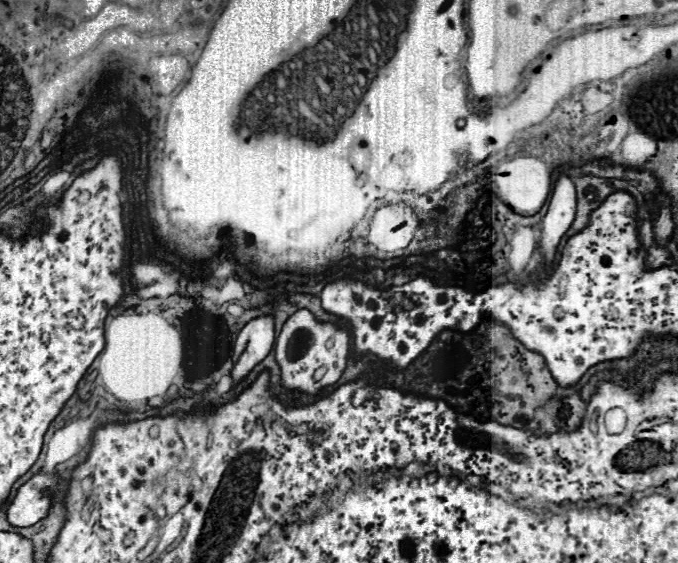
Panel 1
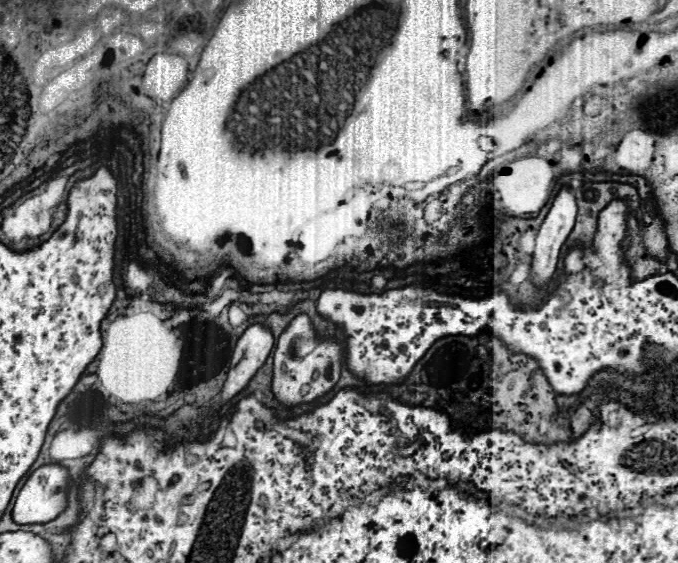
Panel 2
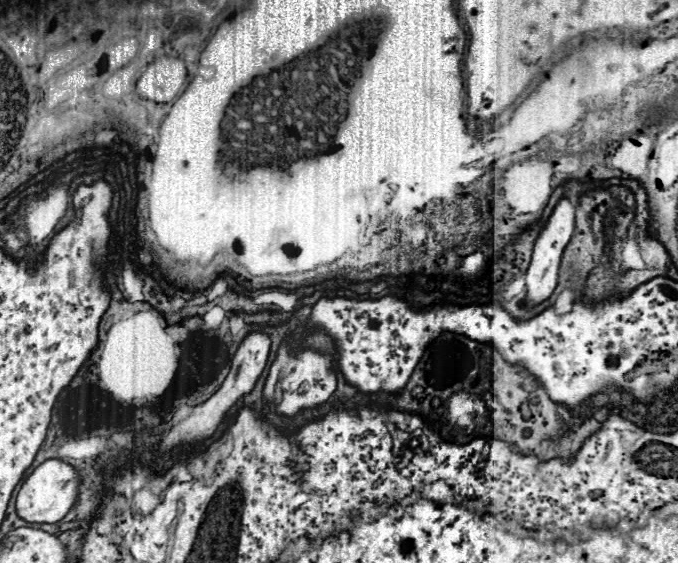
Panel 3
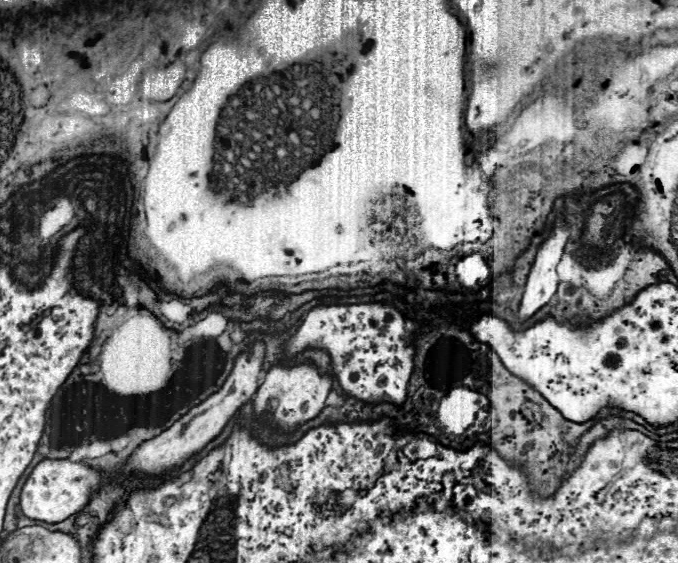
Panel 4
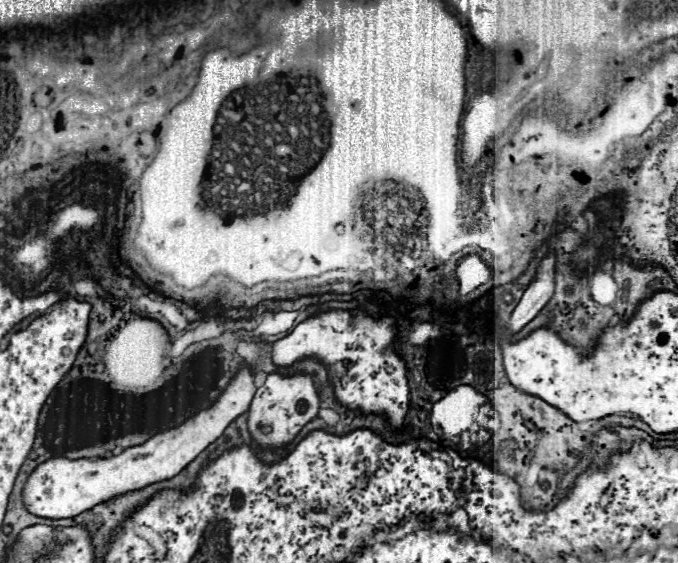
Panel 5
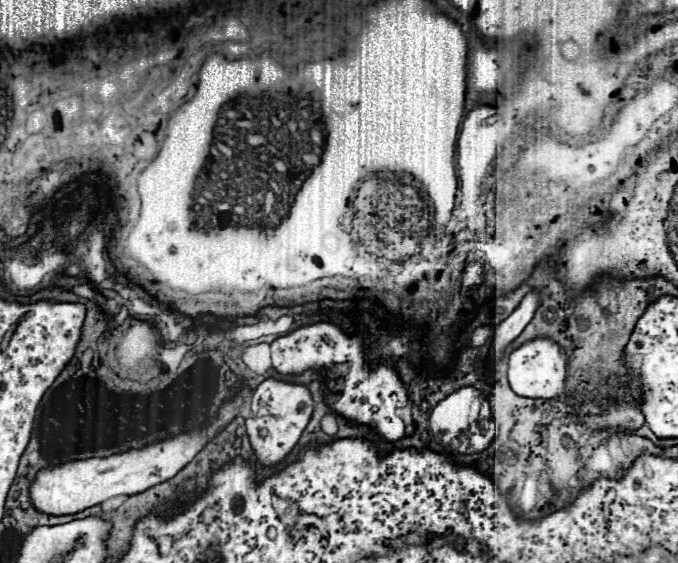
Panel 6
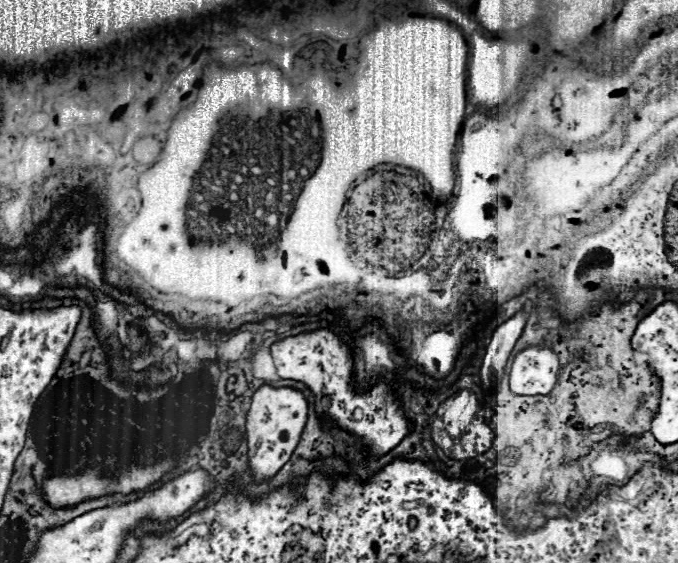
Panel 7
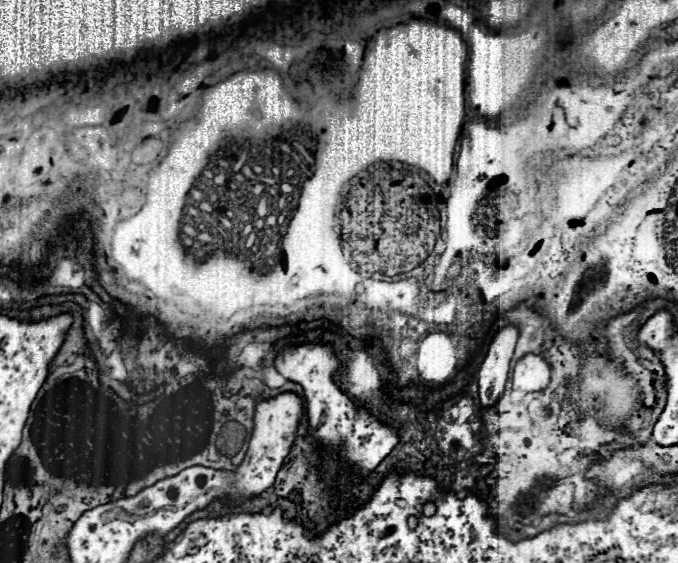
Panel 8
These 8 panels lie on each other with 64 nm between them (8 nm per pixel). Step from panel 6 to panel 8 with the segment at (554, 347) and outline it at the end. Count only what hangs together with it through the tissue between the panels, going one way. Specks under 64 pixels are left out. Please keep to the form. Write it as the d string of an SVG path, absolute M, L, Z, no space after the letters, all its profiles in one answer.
M526 354L522 360L518 360L514 368L512 388L524 392L536 392L546 388L548 380L550 380L550 364L542 356Z

